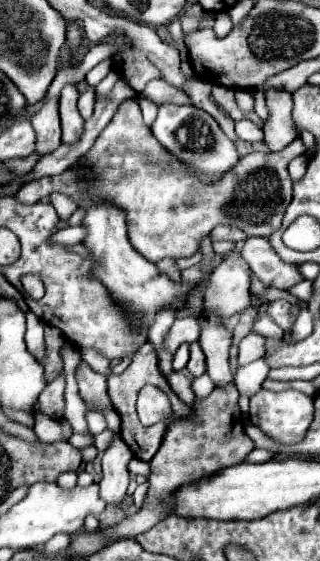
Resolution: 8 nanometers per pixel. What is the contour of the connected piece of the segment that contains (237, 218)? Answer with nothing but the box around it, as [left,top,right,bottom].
[16,99,304,261]

